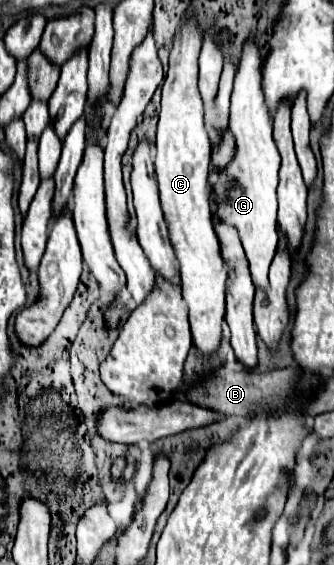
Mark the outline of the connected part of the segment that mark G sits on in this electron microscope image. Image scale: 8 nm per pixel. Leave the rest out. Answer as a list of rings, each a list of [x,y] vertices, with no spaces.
[[[248,41],[242,53],[242,61],[238,73],[234,77],[232,105],[230,105],[230,121],[228,129],[234,135],[236,153],[232,161],[220,171],[210,175],[210,187],[216,199],[212,201],[212,213],[226,225],[238,231],[242,247],[246,251],[248,269],[252,275],[252,283],[260,291],[268,291],[268,267],[274,259],[278,247],[276,233],[276,187],[278,187],[278,171],[280,171],[280,153],[276,149],[272,137],[272,123],[268,111],[264,107],[264,95],[260,91],[260,53],[254,41]]]

